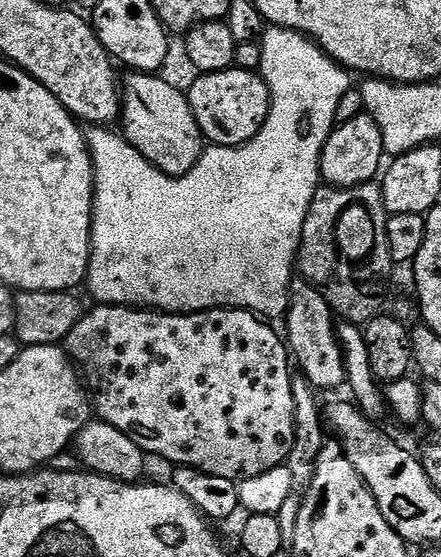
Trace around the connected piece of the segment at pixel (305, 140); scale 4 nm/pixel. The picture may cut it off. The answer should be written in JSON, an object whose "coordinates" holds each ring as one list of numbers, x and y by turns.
{"coordinates":[[269,26,259,39,261,46,261,67,259,73,265,79,271,95,269,115,259,128,259,132,242,146,214,146,202,149,195,168,186,174,164,174,144,158,120,133,112,134,109,128,93,128,85,134,85,142,89,145,89,155,93,161,93,227,91,228,91,244,89,245,89,272,87,287,93,293,93,302,103,306,132,306,134,308,152,308,166,314,200,314,202,310,232,308,247,310,265,320,280,319,288,315,289,296,295,279,295,263,301,248,301,233,307,220,307,212,322,185,321,153,330,132,335,128,335,110,339,100,351,88,350,71,333,61,312,38,282,26]]}

